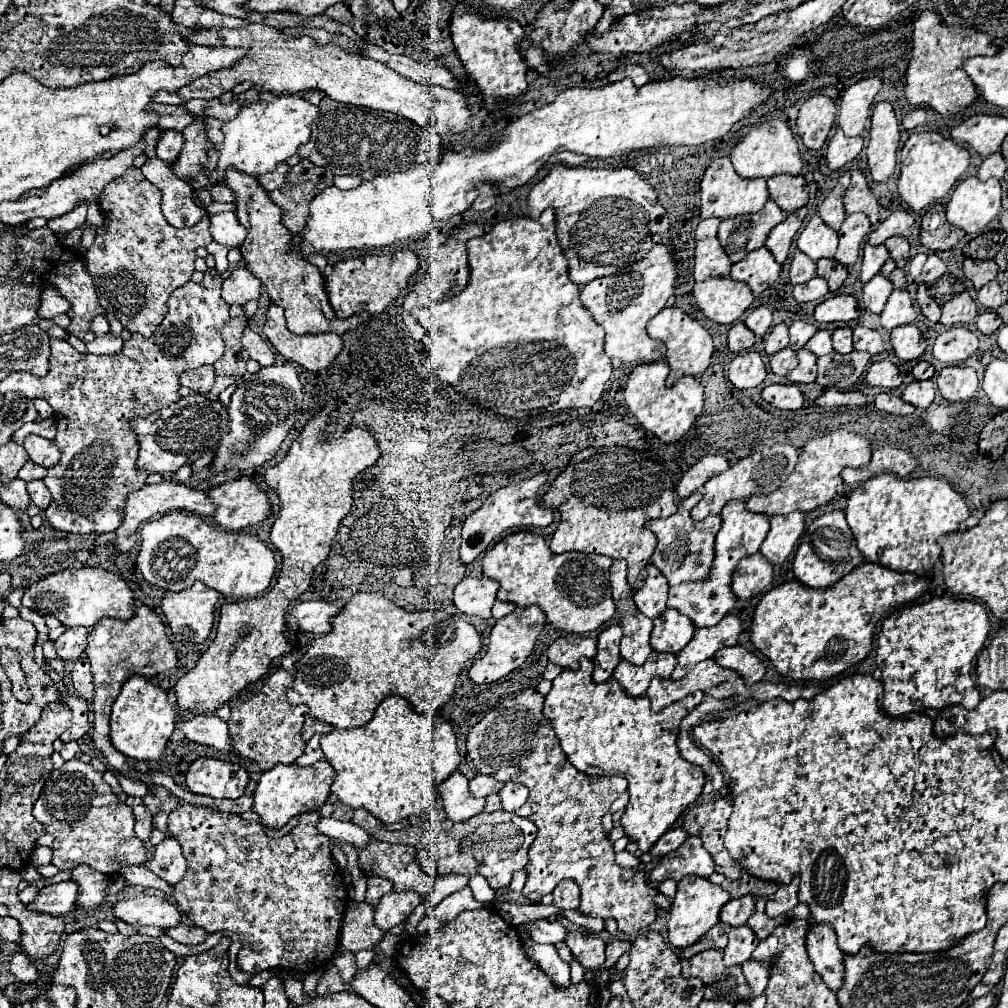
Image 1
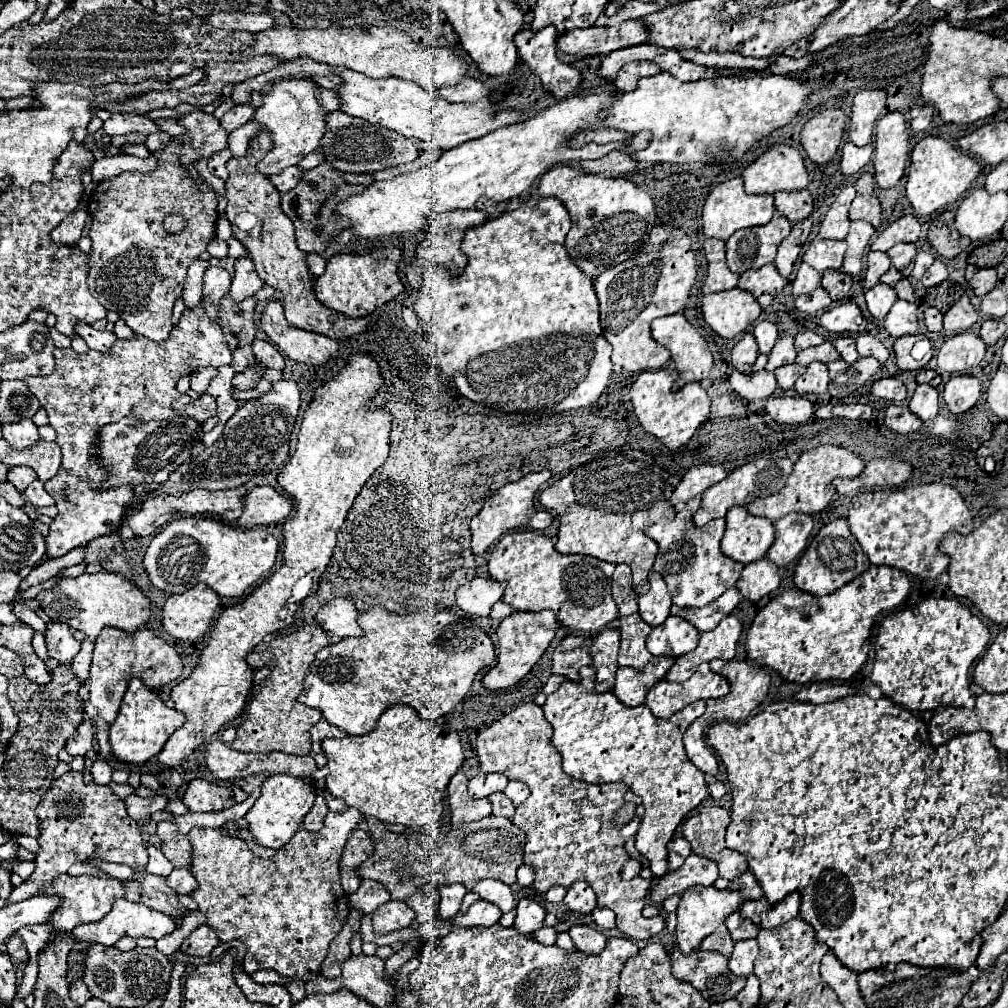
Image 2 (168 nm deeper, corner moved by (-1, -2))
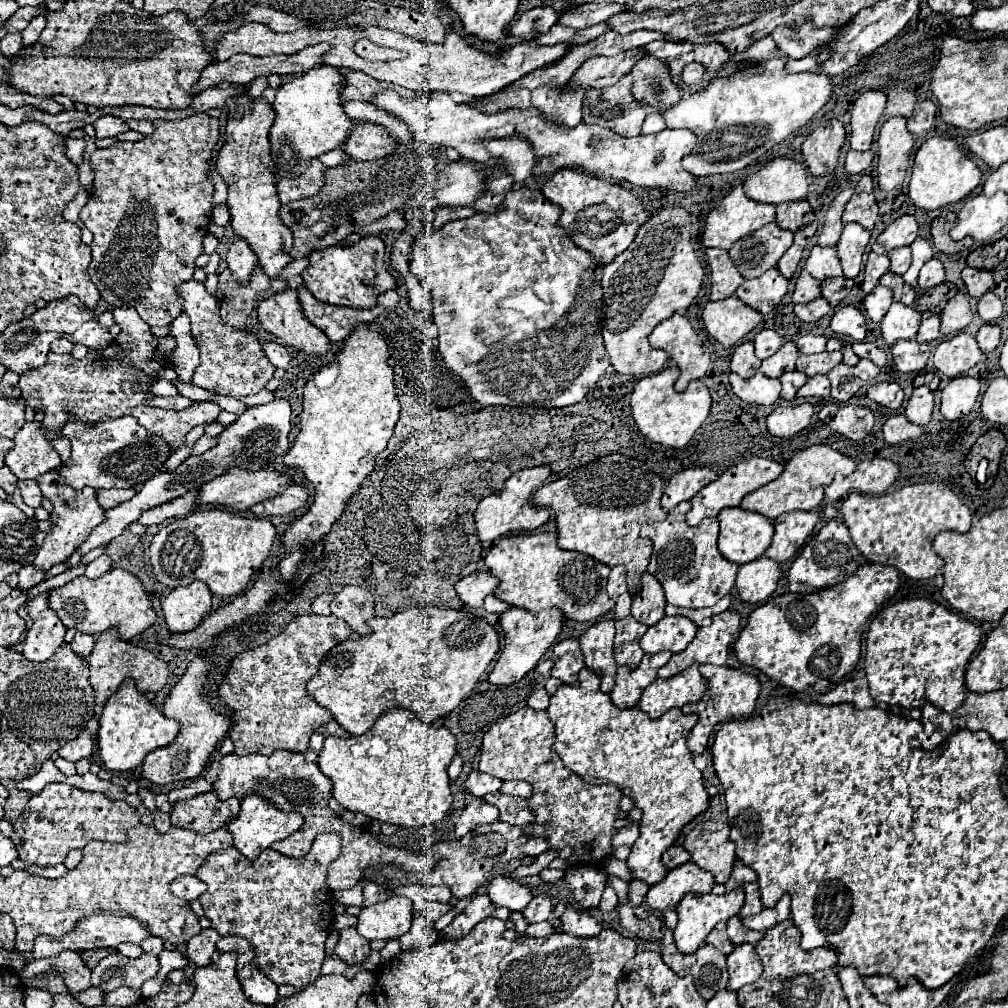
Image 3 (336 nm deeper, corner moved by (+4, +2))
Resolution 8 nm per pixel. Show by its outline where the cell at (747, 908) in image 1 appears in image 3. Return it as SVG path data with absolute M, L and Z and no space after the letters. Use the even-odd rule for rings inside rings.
M740 917L728 919L726 925L728 925L728 937L730 937L730 941L732 941L734 945L740 945L740 943L752 943L752 945L756 945L756 943L764 937L762 931L746 929L746 927L742 925Z

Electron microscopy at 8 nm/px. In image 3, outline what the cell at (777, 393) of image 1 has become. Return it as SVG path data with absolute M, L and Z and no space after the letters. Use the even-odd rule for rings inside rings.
M810 403L788 405L788 407L780 405L768 415L768 431L776 437L792 437L810 423L812 413L814 409Z

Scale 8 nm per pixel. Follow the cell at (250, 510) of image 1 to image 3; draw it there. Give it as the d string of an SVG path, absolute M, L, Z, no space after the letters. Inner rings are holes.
M288 485L284 493L276 497L268 497L250 509L252 517L272 517L272 515L286 515L300 509L308 499L308 491L300 485Z

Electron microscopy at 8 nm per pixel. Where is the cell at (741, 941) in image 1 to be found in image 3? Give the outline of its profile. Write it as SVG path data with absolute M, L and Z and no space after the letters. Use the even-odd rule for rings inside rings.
M742 943L736 945L728 955L728 989L738 991L740 987L756 981L762 973L762 963L754 951L754 945Z

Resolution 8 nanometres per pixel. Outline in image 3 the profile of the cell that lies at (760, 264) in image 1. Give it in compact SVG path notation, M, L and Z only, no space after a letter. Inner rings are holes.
M776 267L768 269L764 275L756 279L746 279L736 289L736 297L740 297L746 305L764 315L772 307L776 307L786 293L788 293L788 279L782 277Z

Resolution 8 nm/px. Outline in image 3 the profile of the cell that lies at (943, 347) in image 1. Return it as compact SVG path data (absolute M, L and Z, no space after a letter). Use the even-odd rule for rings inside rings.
M960 331L952 339L938 343L932 355L934 367L940 369L950 379L964 375L980 359L982 359L982 351L976 339L964 331Z

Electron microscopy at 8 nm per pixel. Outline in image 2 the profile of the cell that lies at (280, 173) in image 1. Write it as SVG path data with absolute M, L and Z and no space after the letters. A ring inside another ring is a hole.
M289 167L285 171L279 171L279 173L271 175L269 179L277 187L279 193L289 193L303 179L303 169L301 167Z

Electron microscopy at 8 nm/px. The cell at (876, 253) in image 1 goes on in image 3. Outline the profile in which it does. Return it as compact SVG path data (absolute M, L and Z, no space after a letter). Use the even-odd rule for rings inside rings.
M870 253L868 255L868 261L866 261L866 267L864 267L864 281L862 281L862 291L864 293L870 293L878 279L888 273L888 267L890 267L890 259L888 255L878 255L878 253Z

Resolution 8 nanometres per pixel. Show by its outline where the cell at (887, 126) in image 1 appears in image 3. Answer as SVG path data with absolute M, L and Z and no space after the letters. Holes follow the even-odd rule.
M890 117L878 133L878 185L882 191L892 191L898 187L910 165L910 151L914 147L914 137L906 129L904 117Z

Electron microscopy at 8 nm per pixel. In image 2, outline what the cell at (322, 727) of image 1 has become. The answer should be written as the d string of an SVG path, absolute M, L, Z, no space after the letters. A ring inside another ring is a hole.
M321 719L321 721L311 729L311 739L313 739L313 741L325 741L327 737L345 737L345 735L347 735L345 731L341 731L339 727L327 723L325 719Z

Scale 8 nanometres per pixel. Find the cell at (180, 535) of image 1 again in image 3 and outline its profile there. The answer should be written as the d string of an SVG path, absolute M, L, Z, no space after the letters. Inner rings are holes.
M198 509L188 517L164 525L150 545L150 563L156 575L174 587L202 581L212 593L232 597L246 589L252 575L262 567L274 543L276 529L266 519L250 519L226 509Z

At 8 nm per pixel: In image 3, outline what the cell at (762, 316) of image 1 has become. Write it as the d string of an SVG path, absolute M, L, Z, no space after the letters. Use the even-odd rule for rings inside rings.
M762 329L756 333L754 337L754 349L756 349L756 357L758 359L766 359L770 355L774 355L774 351L778 351L778 347L784 343L784 337L780 337L776 331L772 329Z

